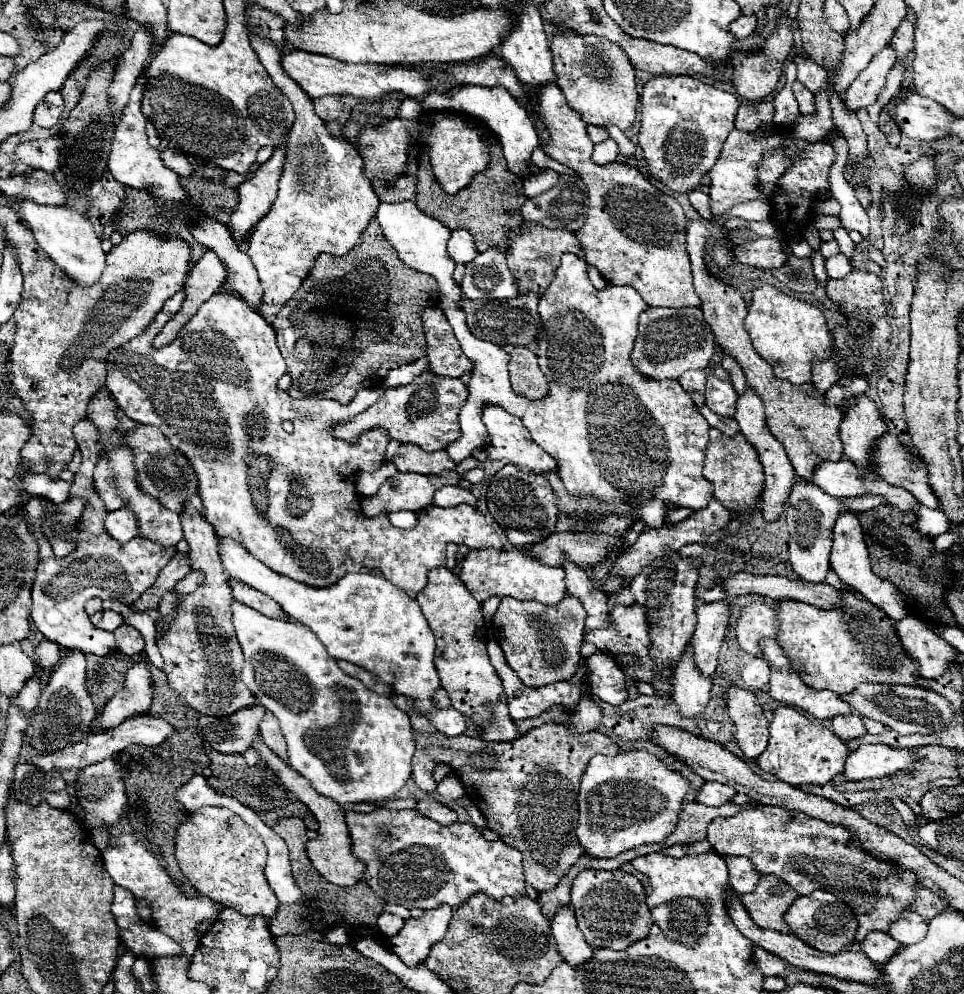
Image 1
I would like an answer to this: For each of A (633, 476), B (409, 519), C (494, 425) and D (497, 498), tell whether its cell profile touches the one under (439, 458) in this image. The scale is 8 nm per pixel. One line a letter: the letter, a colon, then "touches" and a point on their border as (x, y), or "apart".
A: touches (450, 457)
B: apart
C: apart
D: apart

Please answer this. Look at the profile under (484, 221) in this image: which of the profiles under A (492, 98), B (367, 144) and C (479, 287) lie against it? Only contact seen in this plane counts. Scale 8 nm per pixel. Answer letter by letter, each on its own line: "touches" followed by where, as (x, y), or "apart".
A: touches (506, 161)
B: touches (462, 187)
C: touches (492, 247)

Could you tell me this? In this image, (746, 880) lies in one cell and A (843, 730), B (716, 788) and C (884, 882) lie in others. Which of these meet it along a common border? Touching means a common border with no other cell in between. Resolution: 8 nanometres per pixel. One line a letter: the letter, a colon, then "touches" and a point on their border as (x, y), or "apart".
A: apart
B: apart
C: touches (749, 859)

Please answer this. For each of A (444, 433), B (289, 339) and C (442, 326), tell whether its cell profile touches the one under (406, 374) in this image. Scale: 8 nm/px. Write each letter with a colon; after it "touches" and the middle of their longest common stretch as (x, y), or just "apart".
A: touches (408, 383)
B: touches (399, 366)
C: touches (428, 362)

